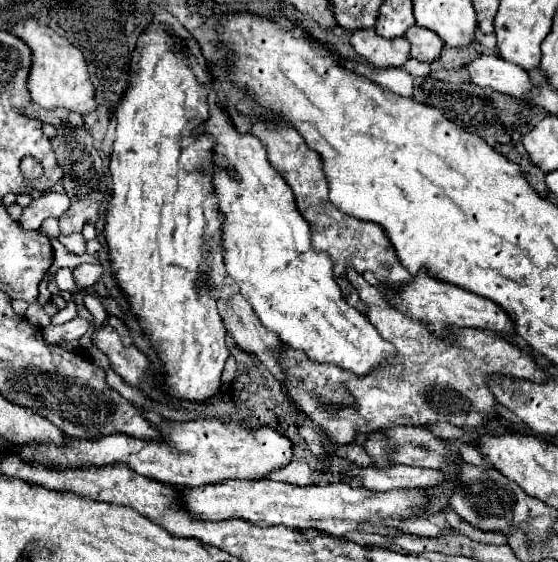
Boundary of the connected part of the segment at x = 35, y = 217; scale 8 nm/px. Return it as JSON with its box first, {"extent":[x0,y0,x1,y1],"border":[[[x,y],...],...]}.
{"extent":[17,193,69,231],"border":[[[45,193],[39,199],[33,199],[27,207],[23,207],[17,225],[25,231],[39,229],[47,217],[61,217],[69,209],[69,197],[65,193]]]}

